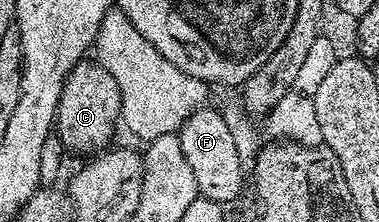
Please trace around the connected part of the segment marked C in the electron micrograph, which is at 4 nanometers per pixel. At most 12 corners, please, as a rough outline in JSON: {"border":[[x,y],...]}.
{"border":[[97,59],[68,74],[58,103],[63,149],[111,147],[120,86]]}

